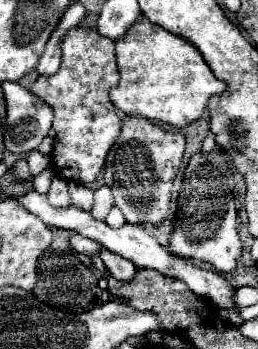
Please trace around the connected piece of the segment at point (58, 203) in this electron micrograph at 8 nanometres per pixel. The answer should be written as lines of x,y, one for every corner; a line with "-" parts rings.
61,175
53,177
51,189
47,193
47,199
49,199
49,203
55,203
55,207
69,207
69,205
73,205
71,197
69,197
69,191
67,191
67,181

